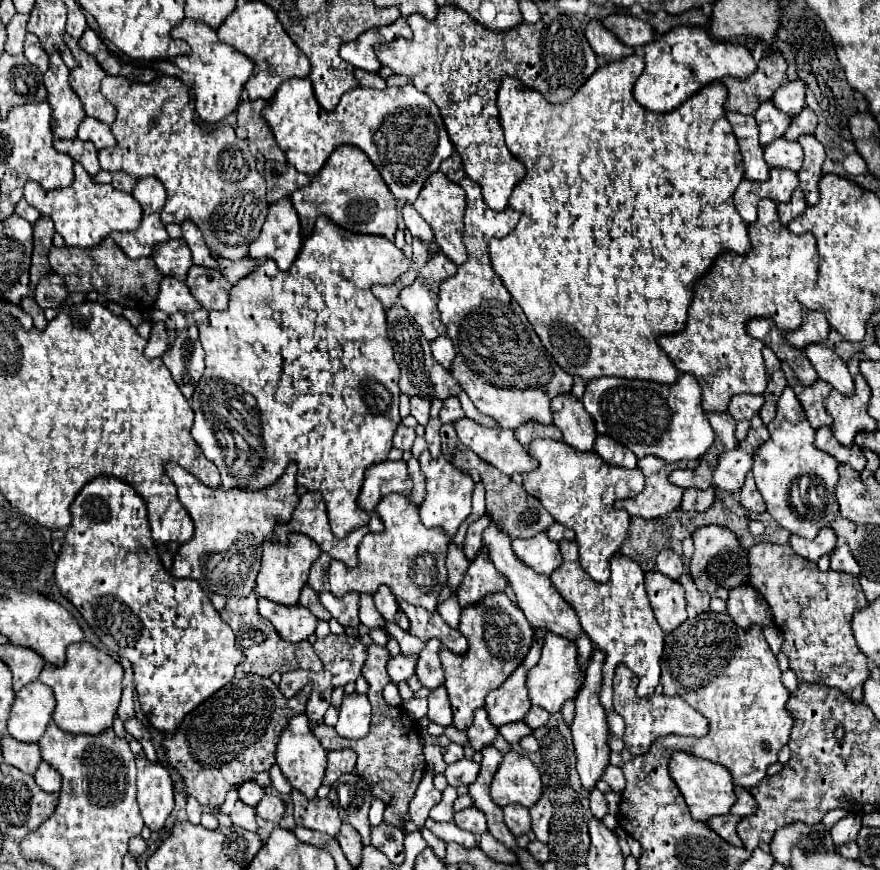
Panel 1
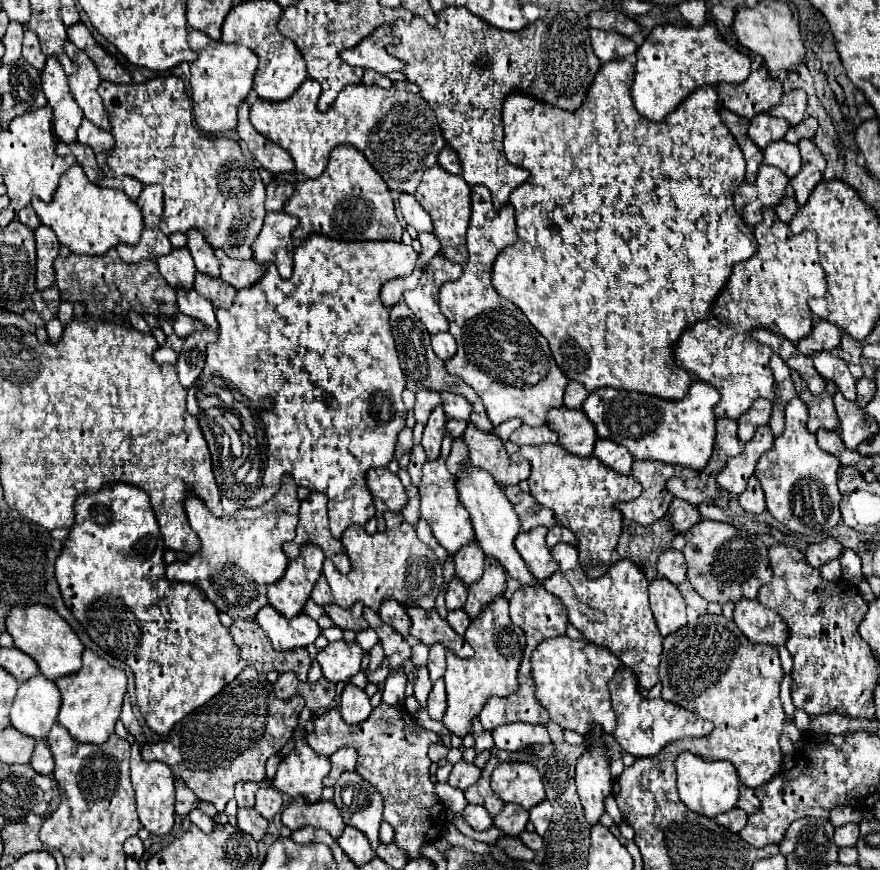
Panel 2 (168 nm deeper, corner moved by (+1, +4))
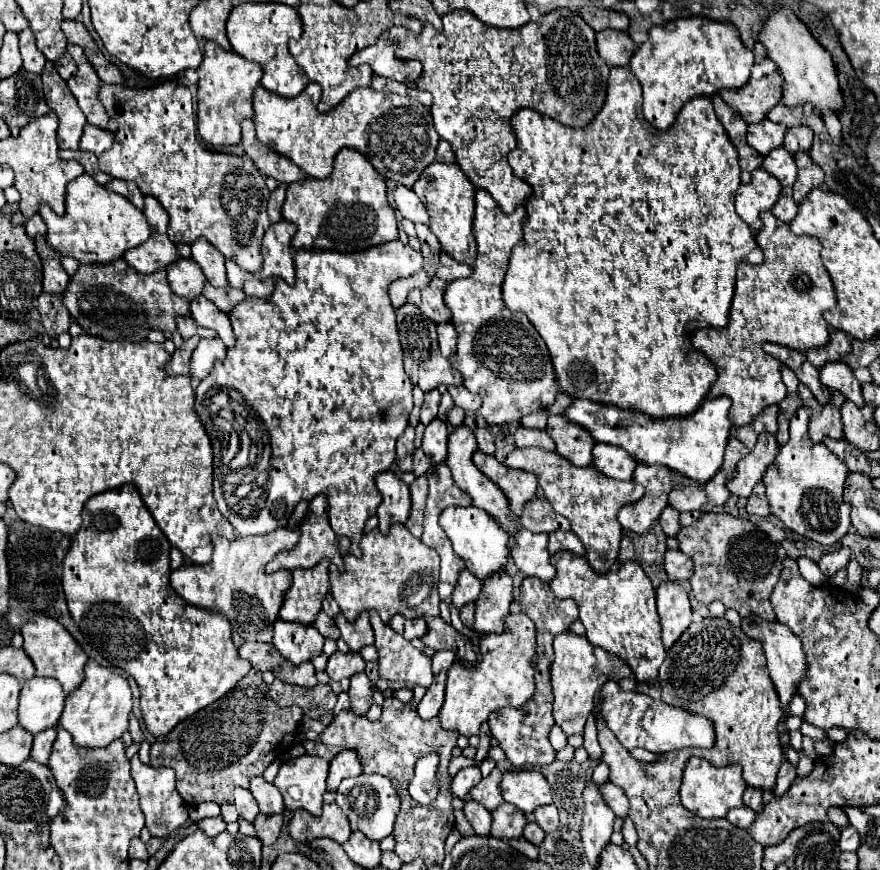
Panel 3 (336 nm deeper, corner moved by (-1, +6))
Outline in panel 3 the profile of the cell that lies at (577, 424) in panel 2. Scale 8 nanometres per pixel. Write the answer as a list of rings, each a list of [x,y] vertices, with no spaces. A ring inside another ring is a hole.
[[[550,414],[546,432],[556,442],[558,454],[562,454],[566,460],[570,460],[576,466],[592,464],[594,440],[588,434],[588,430],[566,420],[562,414]]]

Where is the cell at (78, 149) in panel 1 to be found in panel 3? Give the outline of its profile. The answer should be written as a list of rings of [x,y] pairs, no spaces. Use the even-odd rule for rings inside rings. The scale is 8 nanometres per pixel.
[[[60,150],[60,158],[62,158],[62,160],[78,160],[78,162],[84,166],[84,170],[86,170],[98,184],[102,184],[102,186],[112,180],[108,174],[104,174],[104,172],[98,170],[98,158],[96,158],[96,154],[92,154],[92,152],[84,152],[84,150]]]

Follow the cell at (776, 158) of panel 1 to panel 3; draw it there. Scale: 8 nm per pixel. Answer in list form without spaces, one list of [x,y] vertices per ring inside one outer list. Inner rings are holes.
[[[784,146],[774,148],[772,152],[768,152],[764,156],[762,168],[766,172],[770,172],[772,176],[776,176],[782,186],[792,186],[796,182],[796,176],[798,176],[794,154],[790,154]]]

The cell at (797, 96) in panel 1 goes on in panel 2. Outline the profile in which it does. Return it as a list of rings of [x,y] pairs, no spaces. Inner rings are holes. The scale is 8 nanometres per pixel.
[[[792,90],[792,92],[786,92],[780,100],[778,106],[774,106],[770,112],[770,116],[776,116],[776,118],[784,118],[788,120],[792,126],[800,124],[806,116],[806,92],[804,90]]]

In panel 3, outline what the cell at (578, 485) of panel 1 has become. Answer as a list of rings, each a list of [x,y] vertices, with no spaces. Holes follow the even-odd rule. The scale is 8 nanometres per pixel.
[[[514,448],[504,464],[508,468],[518,468],[536,474],[538,484],[544,490],[544,496],[548,498],[552,508],[570,520],[572,532],[582,540],[590,566],[598,574],[606,574],[618,558],[618,546],[622,538],[622,526],[616,518],[618,510],[624,504],[638,502],[644,496],[644,486],[634,480],[612,480],[598,472],[594,466],[580,468],[566,462],[566,458],[558,452],[548,452],[540,448]]]

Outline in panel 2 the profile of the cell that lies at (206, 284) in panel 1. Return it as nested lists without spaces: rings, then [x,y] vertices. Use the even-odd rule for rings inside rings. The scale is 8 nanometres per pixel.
[[[200,272],[196,274],[196,282],[194,282],[194,290],[198,294],[202,294],[206,300],[212,302],[214,308],[230,308],[236,296],[236,288],[226,284],[222,278],[210,278],[210,276],[202,276]]]

